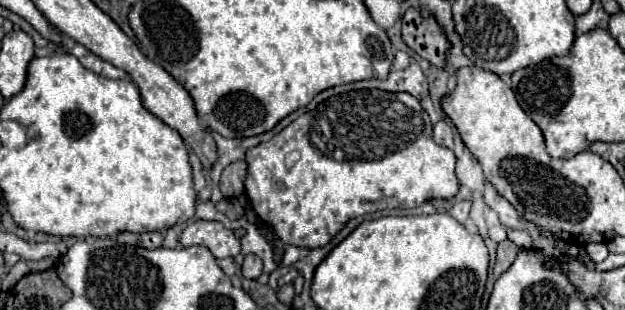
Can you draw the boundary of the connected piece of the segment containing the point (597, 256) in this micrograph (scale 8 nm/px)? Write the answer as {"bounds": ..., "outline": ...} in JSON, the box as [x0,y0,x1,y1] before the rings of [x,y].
{"bounds":[585,243,609,263],"outline":[[[589,243],[585,249],[594,263],[600,263],[606,259],[609,254],[607,245],[605,243]]]}

